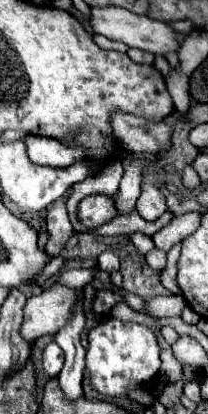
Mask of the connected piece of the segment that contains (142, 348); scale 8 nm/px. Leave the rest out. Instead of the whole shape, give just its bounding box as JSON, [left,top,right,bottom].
[87,316,161,398]

